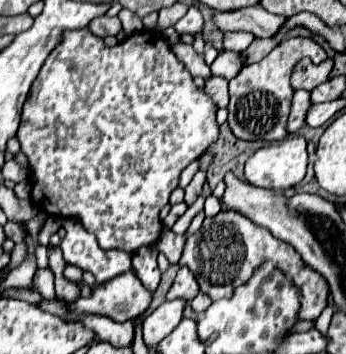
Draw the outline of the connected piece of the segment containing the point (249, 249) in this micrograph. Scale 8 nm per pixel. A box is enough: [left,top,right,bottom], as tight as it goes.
[180,209,330,321]

